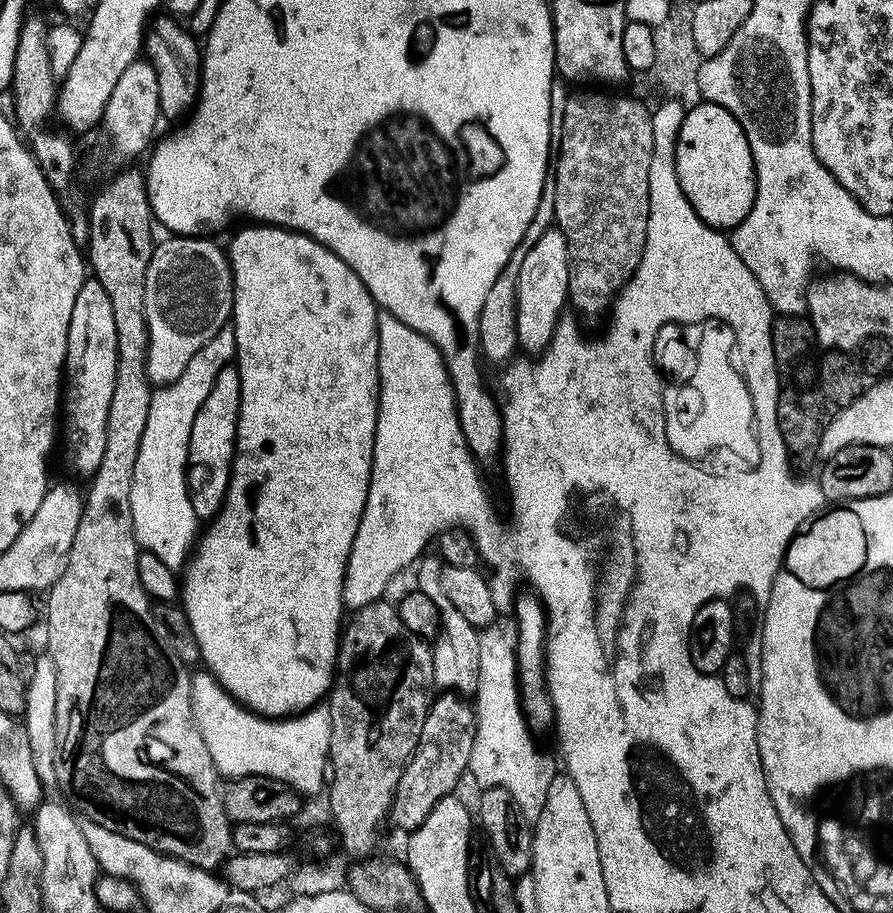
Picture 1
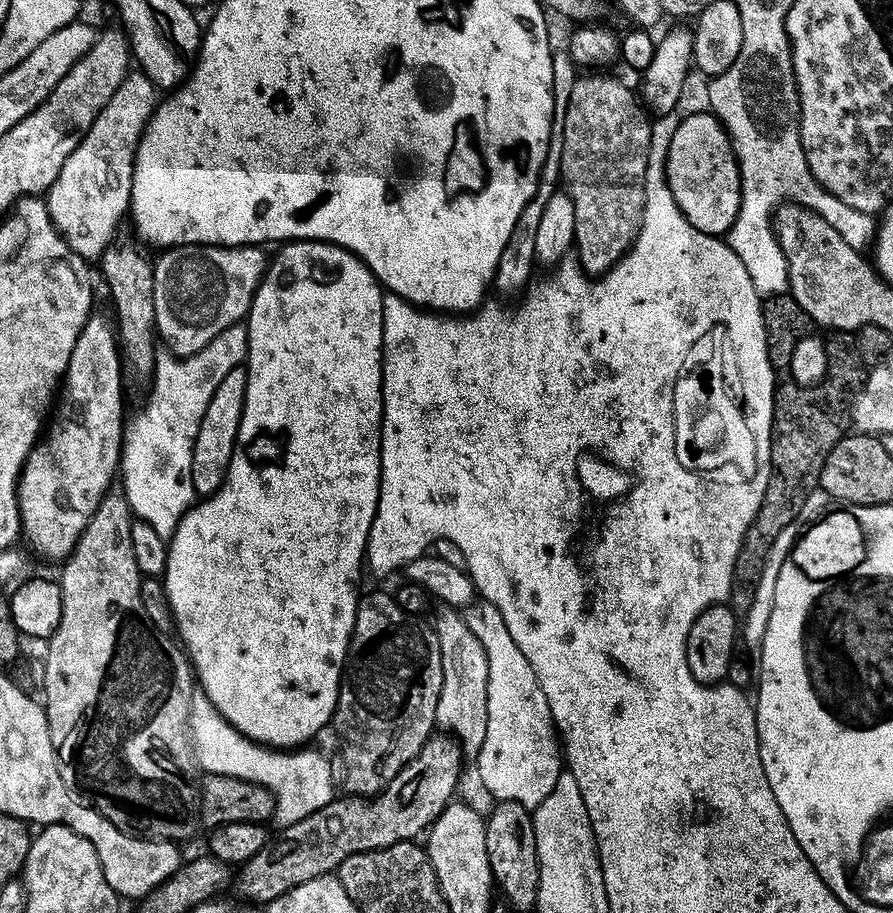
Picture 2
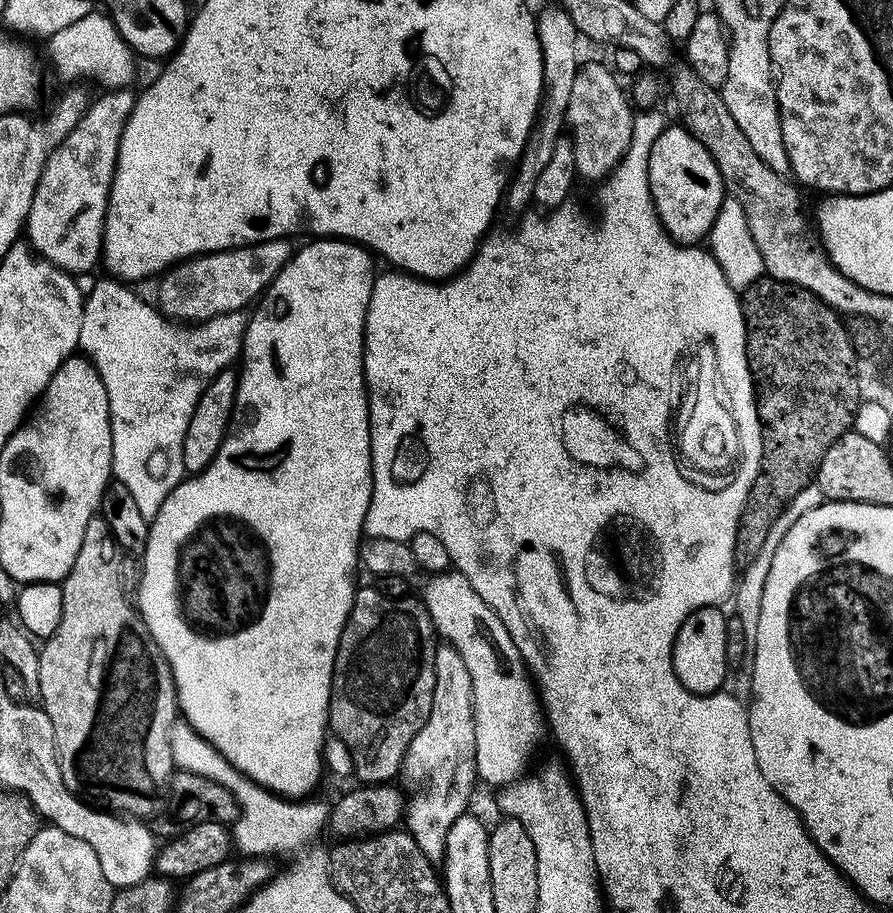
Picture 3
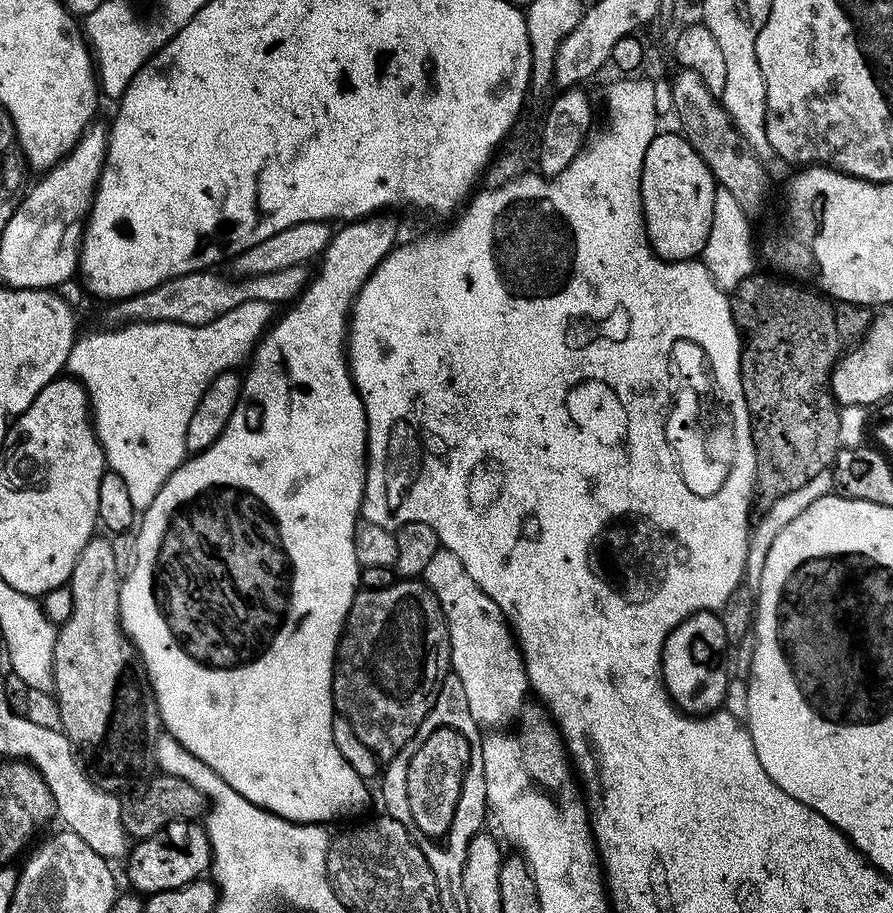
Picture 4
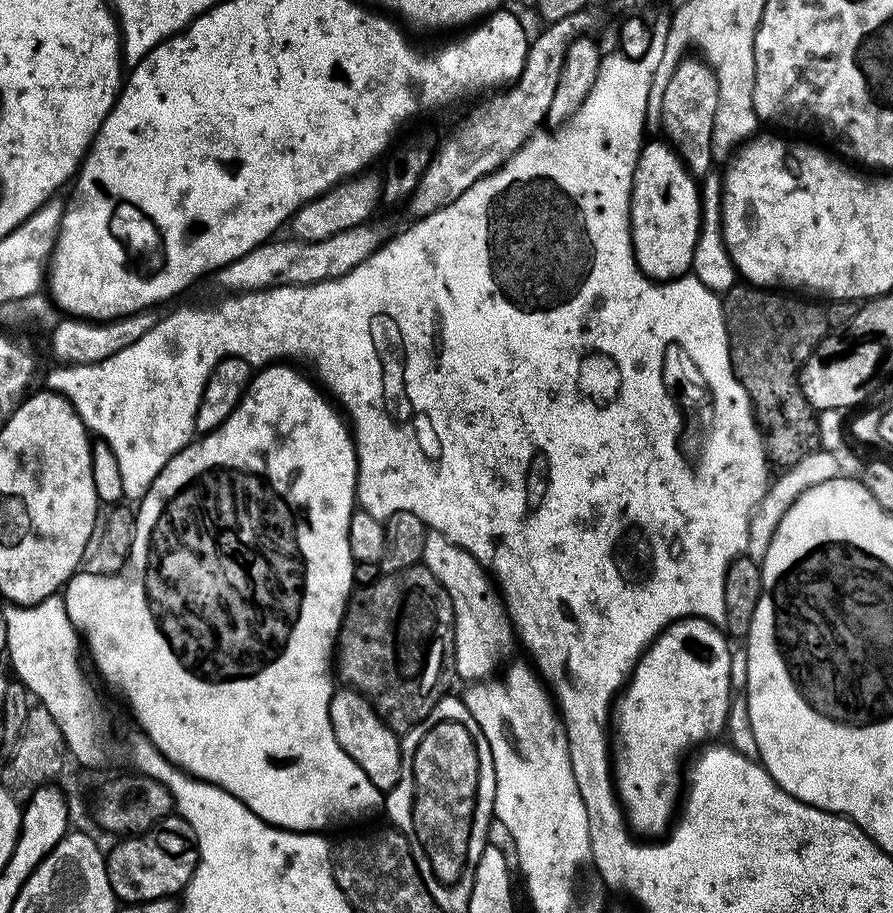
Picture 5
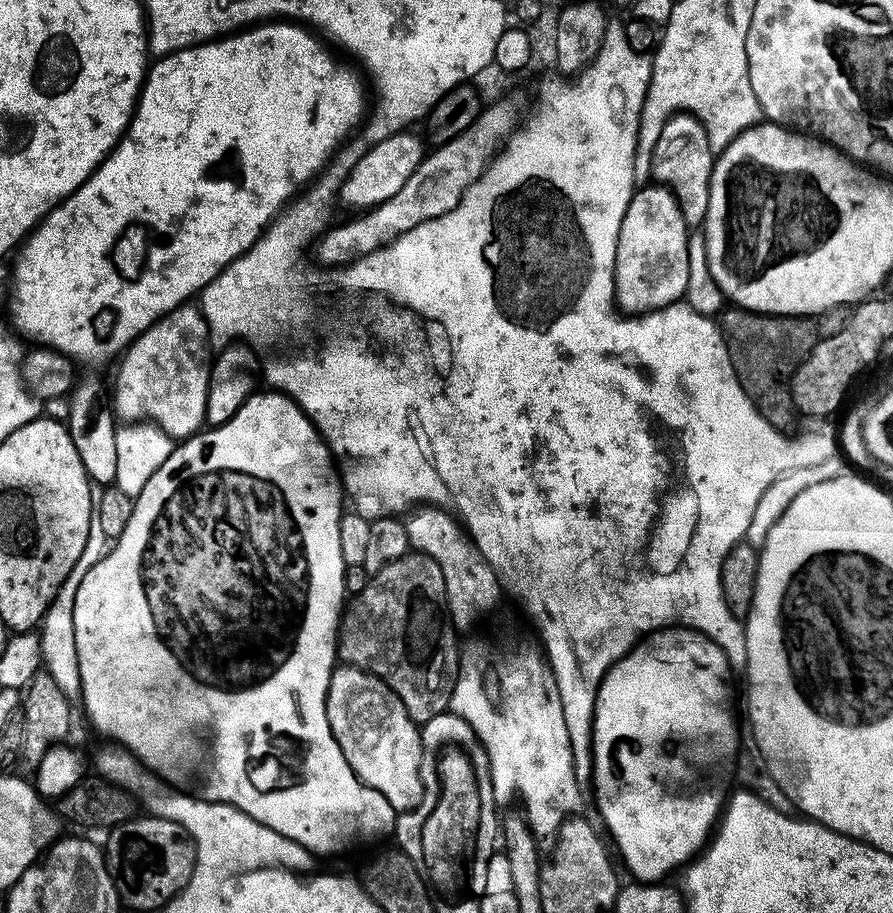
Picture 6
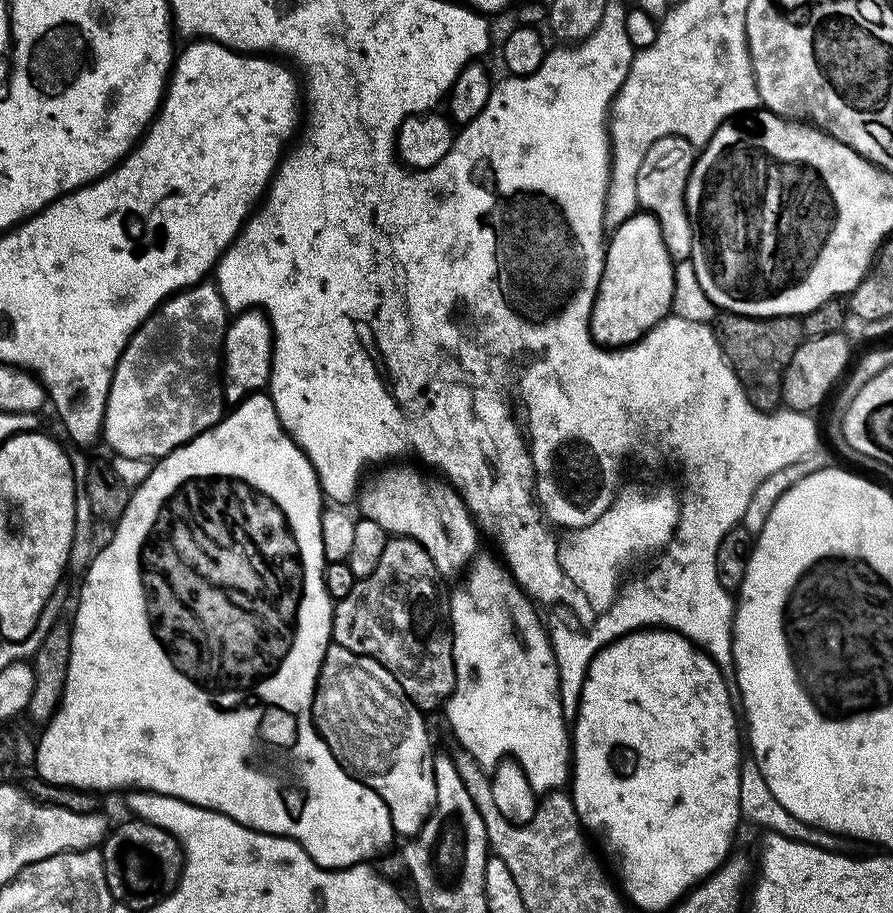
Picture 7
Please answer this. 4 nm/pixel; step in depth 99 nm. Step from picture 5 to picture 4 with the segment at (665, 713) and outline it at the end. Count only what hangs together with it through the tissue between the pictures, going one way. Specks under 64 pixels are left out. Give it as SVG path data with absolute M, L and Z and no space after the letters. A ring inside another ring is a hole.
M715 611L696 612L687 616L678 627L664 639L662 653L662 680L666 691L677 708L685 714L711 714L721 707L724 695L728 692L730 668L724 665L724 647L729 647L729 640L722 630L722 622Z

